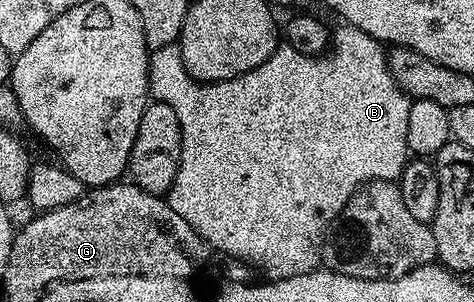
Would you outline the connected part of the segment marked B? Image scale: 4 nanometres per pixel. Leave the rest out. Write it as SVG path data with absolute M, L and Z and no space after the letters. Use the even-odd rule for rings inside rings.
M341 23L339 27L340 29L338 29L337 32L333 31L331 33L330 47L319 56L307 56L298 50L294 50L287 42L284 42L276 47L274 54L270 58L266 58L266 62L262 62L262 66L258 66L254 70L246 70L246 74L238 74L234 78L226 78L225 80L209 80L207 82L195 80L195 78L193 78L186 70L186 66L182 62L179 43L151 49L148 58L148 90L151 99L155 102L166 102L168 106L173 107L174 112L178 114L178 126L182 126L182 158L180 159L180 165L178 166L178 174L166 193L168 205L170 205L176 213L182 214L182 218L186 218L186 222L190 222L190 226L206 243L208 243L209 248L215 250L217 253L225 252L226 255L233 256L236 260L245 260L246 263L253 264L253 266L264 275L261 277L267 278L268 280L285 280L286 278L294 278L298 274L317 271L322 264L322 249L324 246L326 229L329 227L330 222L335 220L337 214L339 214L339 212L350 202L352 195L357 192L359 188L370 183L371 180L399 181L401 174L404 173L404 166L410 159L408 143L406 142L406 121L410 114L412 100L409 95L400 88L398 82L395 81L391 70L388 68L389 53L386 51L385 45L381 44L380 41L375 40L370 34L366 34L366 30L358 30L358 26L354 26L353 24Z

